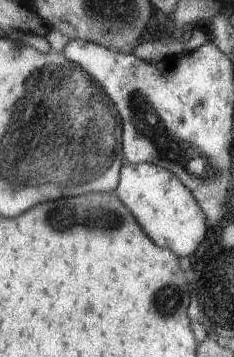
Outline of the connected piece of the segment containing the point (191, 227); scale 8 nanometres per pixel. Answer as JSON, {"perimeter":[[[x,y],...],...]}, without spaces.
{"perimeter":[[[149,162],[125,163],[115,194],[159,247],[169,248],[179,257],[187,256],[205,239],[208,225],[204,211],[191,190],[172,171]]]}

